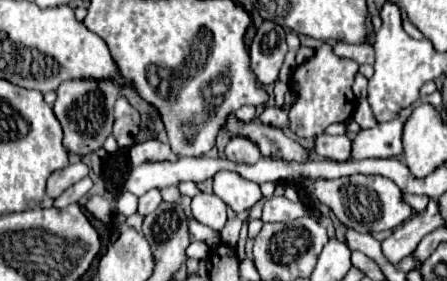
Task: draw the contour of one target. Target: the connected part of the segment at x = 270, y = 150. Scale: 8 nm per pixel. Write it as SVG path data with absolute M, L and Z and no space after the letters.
M229 114L223 130L227 130L231 136L241 136L251 140L253 144L259 146L261 156L269 158L279 158L285 162L307 162L309 160L309 150L301 146L297 140L289 138L281 128L263 124L259 120L249 120L243 122L235 114Z

